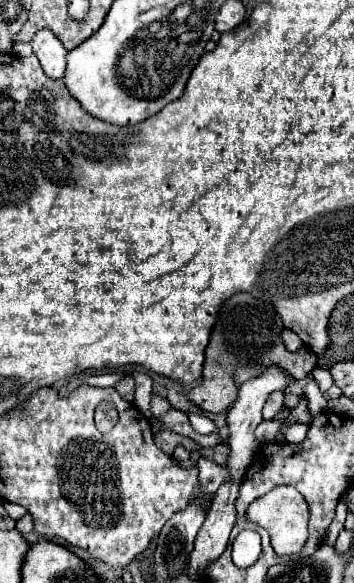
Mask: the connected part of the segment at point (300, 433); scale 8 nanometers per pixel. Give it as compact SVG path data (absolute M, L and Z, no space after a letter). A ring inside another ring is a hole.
M293 423L291 427L285 429L285 441L287 443L301 443L307 435L307 425L305 423Z

